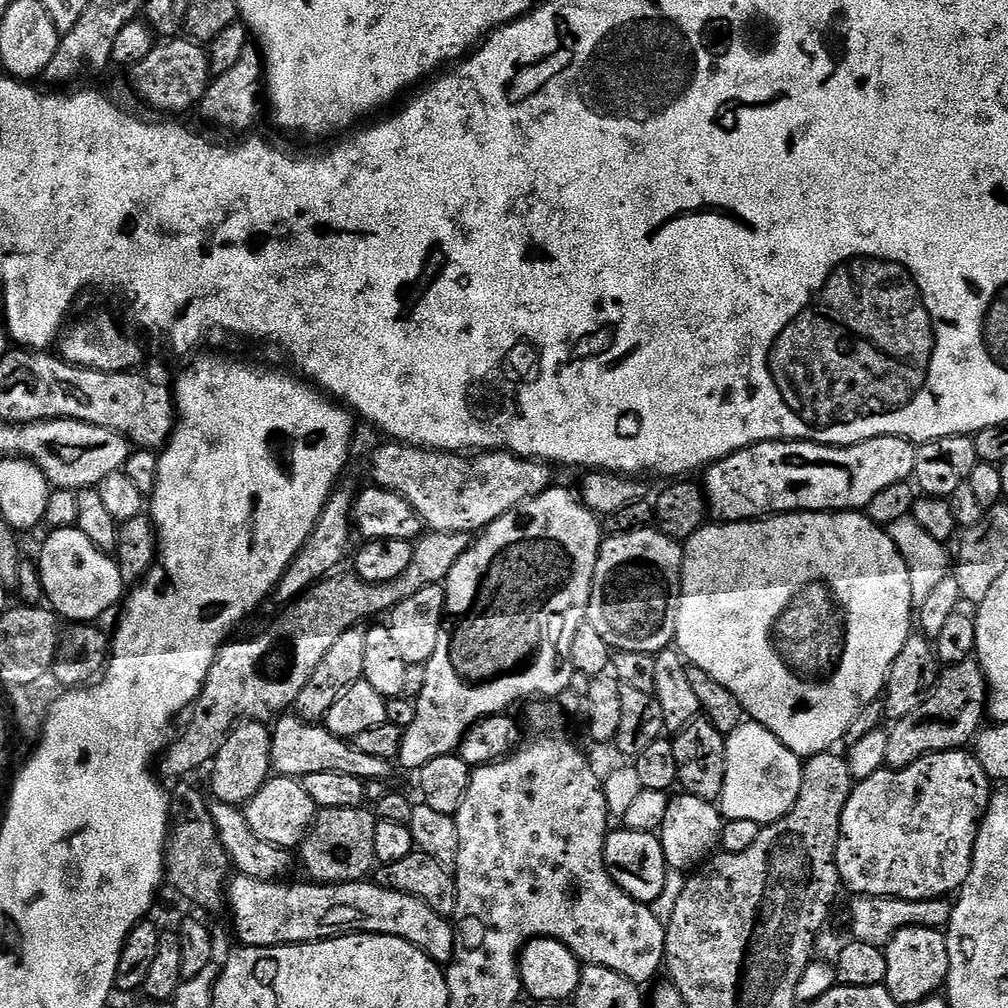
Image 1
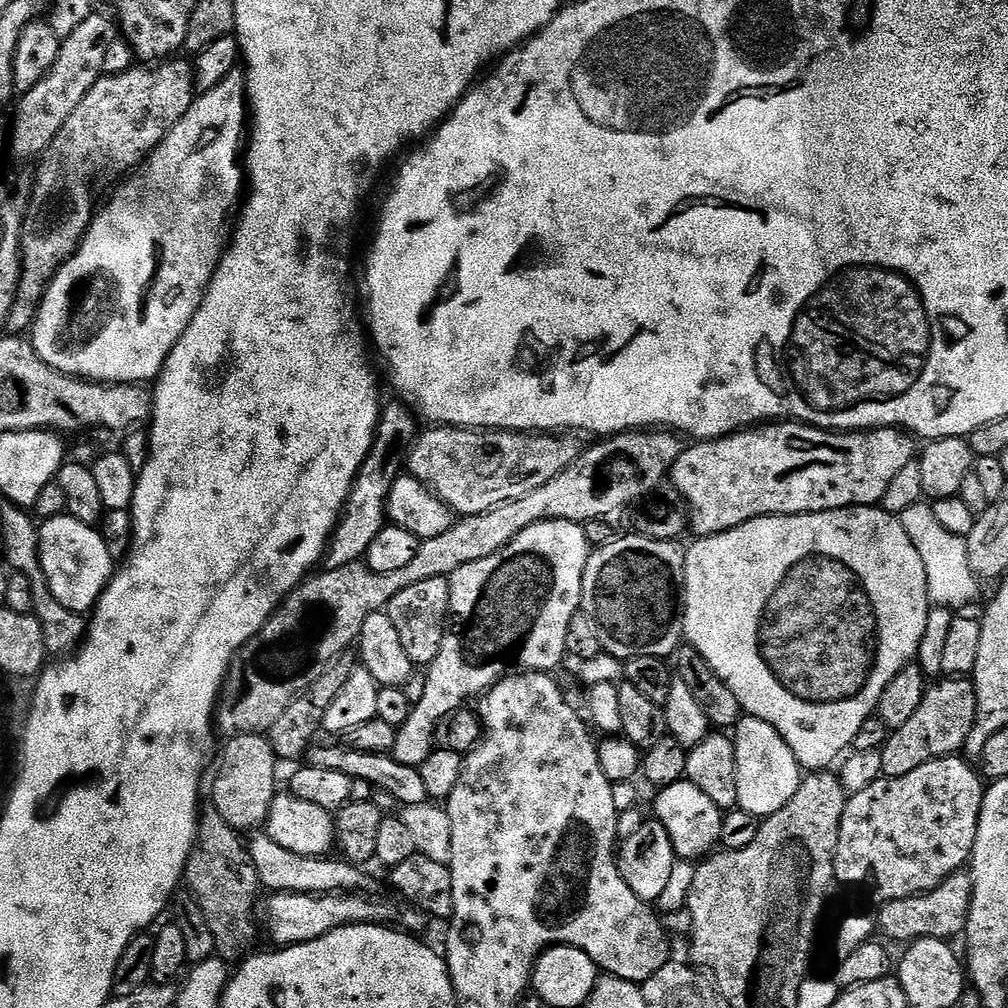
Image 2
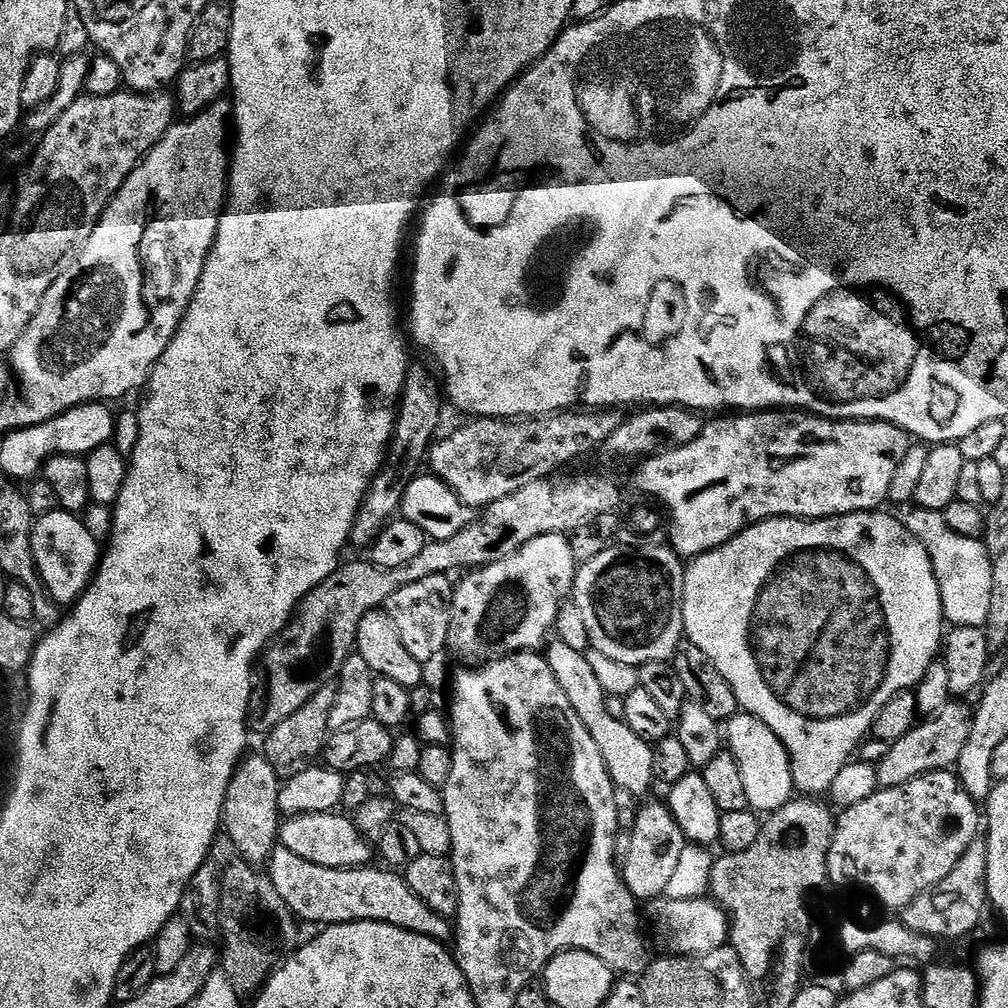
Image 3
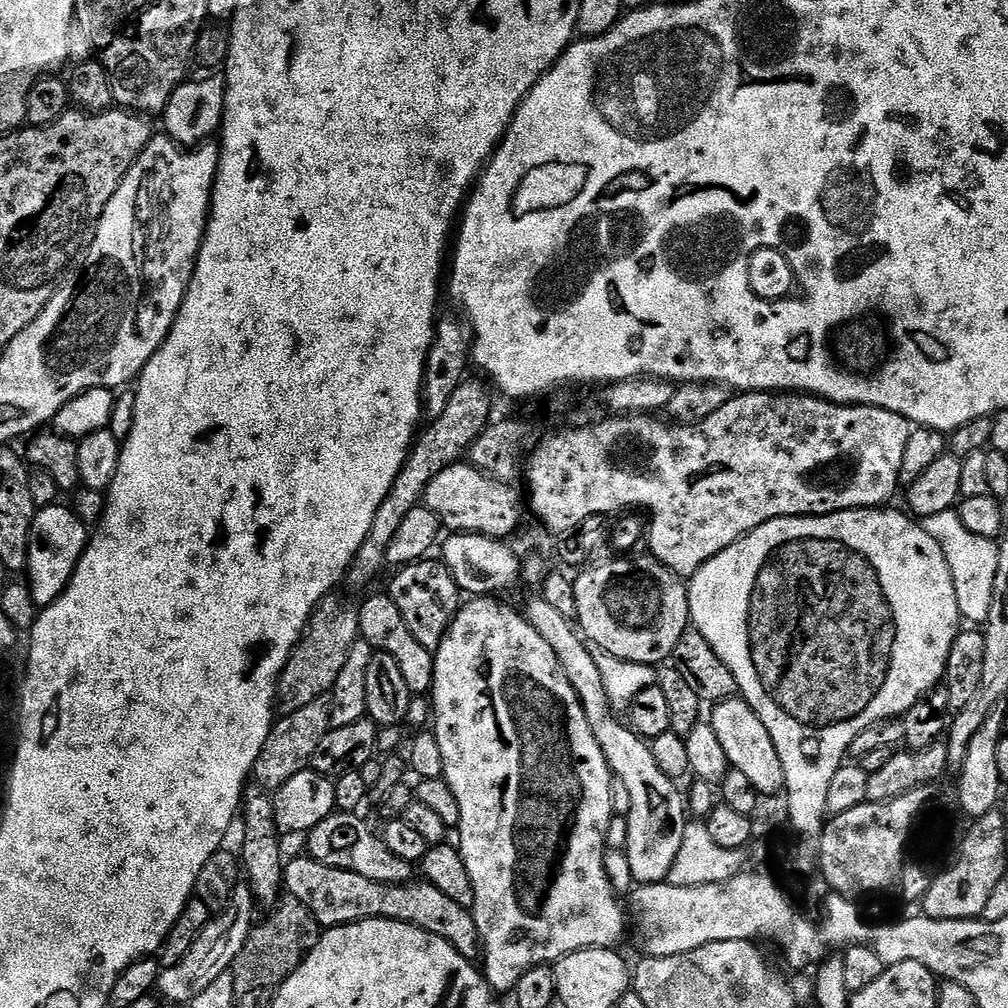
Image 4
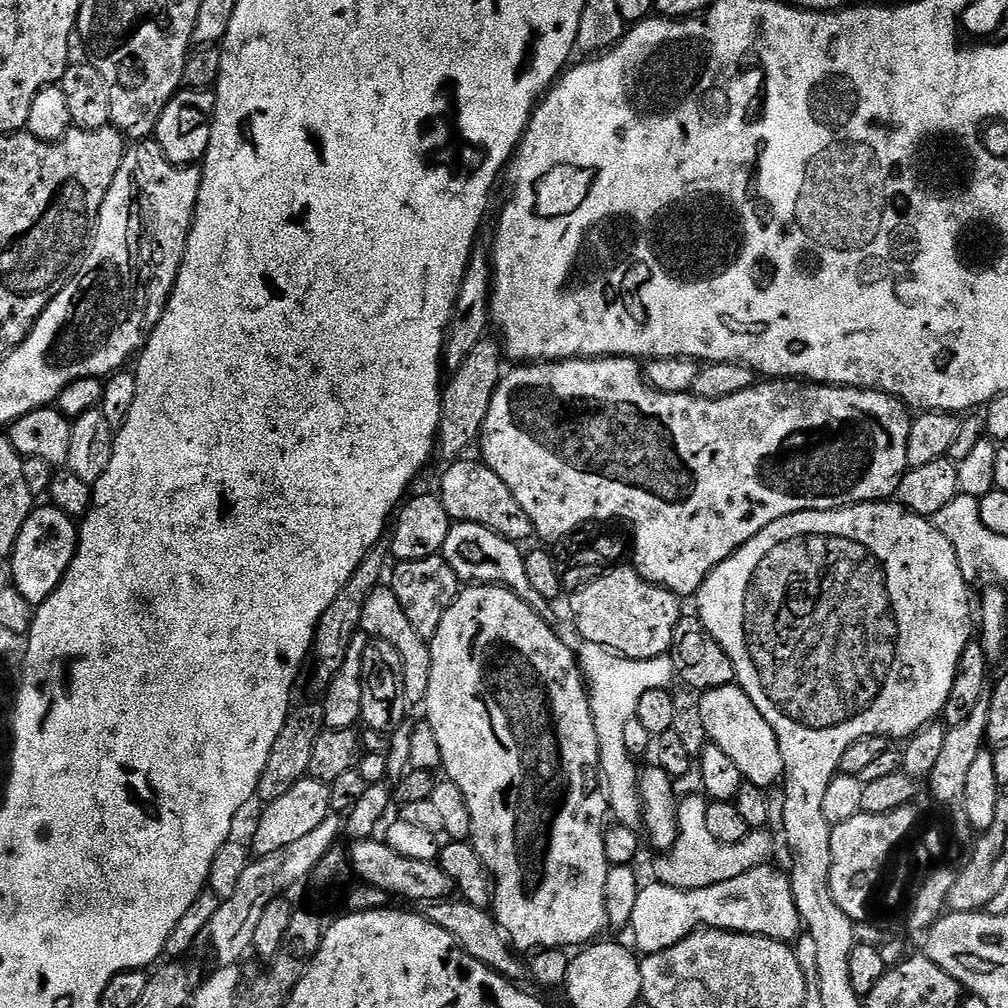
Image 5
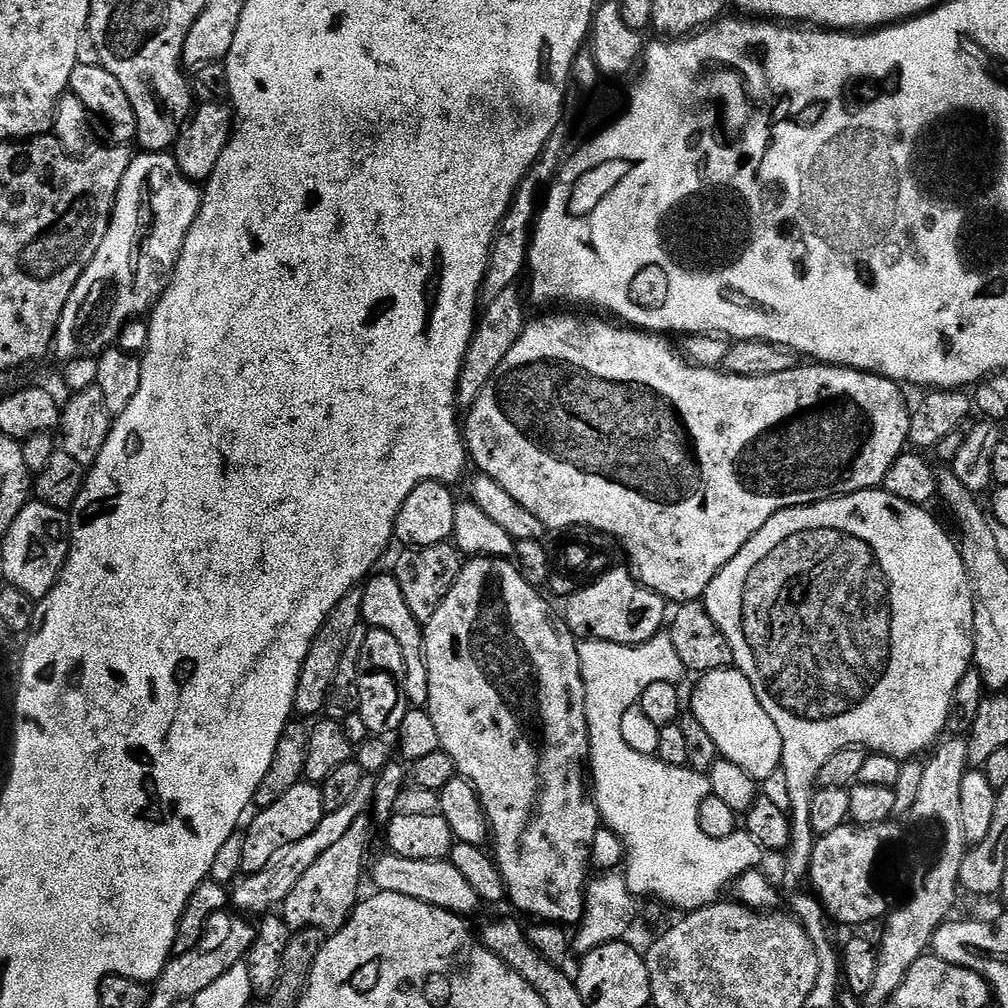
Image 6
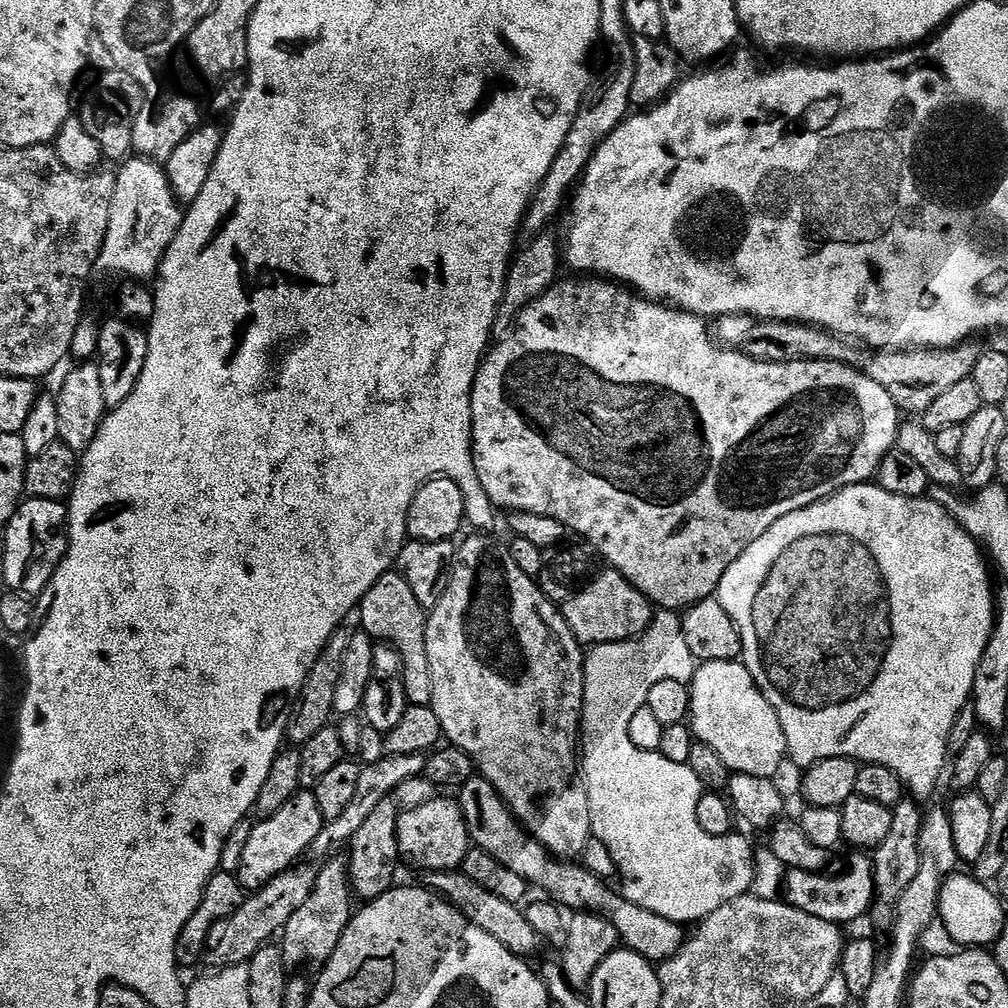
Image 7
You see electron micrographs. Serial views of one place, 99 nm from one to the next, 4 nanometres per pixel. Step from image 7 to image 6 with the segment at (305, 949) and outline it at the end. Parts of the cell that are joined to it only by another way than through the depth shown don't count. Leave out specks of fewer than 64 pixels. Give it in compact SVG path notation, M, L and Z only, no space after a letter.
M365 815L351 826L350 830L330 850L326 851L317 862L299 879L298 884L282 903L282 915L288 927L293 930L317 928L322 934L340 931L344 923L352 917L358 901L361 899L360 879L365 879L366 864L364 859L372 848L371 815Z

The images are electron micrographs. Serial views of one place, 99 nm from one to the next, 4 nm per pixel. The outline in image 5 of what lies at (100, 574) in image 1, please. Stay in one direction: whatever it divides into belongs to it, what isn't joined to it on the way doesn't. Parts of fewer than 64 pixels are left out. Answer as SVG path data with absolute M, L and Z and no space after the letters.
M51 506L33 507L22 526L22 534L18 534L18 542L10 557L11 583L32 605L39 606L43 600L50 598L52 591L62 582L76 553L77 539L78 524L73 517Z

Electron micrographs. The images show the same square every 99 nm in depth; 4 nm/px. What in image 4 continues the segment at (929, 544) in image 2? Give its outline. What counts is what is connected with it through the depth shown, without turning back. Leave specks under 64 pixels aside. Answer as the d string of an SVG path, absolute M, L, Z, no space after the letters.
M959 511L930 514L923 517L922 523L926 534L942 546L942 554L946 556L946 566L950 566L950 578L953 579L954 595L958 600L958 610L969 625L983 626L990 614L990 597L994 594L994 577L998 574L999 543L990 538L978 538L978 534L970 534L966 526L962 526Z

